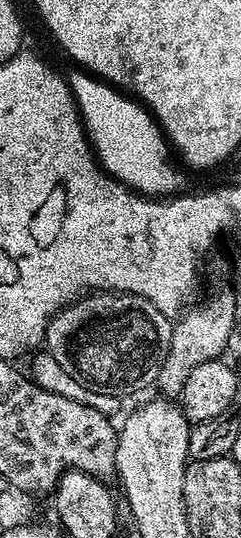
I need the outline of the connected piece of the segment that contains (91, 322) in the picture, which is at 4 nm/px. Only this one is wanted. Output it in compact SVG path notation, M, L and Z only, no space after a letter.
M129 309L98 325L95 318L89 317L86 321L75 322L69 329L67 314L59 311L49 320L45 326L43 345L55 363L59 363L59 367L71 375L71 379L79 379L79 383L91 387L91 391L116 398L120 398L121 393L133 393L144 385L152 386L156 382L163 360L163 337L161 341L156 316L148 317L137 309Z

